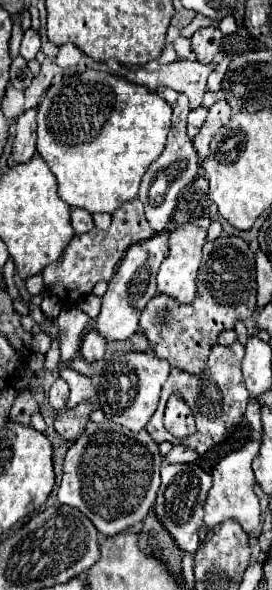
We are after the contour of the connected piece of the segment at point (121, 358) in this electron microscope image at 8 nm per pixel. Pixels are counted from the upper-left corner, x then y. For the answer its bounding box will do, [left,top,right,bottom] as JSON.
[98,352,170,432]

